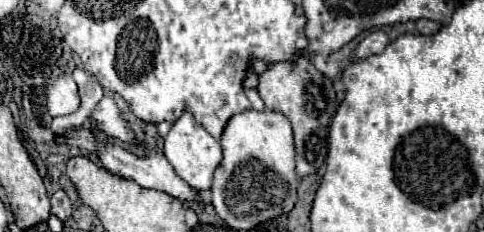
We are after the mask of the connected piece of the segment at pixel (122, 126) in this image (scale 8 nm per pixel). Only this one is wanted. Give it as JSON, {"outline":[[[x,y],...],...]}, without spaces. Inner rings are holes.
{"outline":[[[105,96],[99,106],[95,108],[95,120],[99,124],[101,130],[105,130],[105,134],[115,136],[123,142],[135,142],[135,134],[129,130],[129,124],[119,116],[117,104],[111,96]]]}

